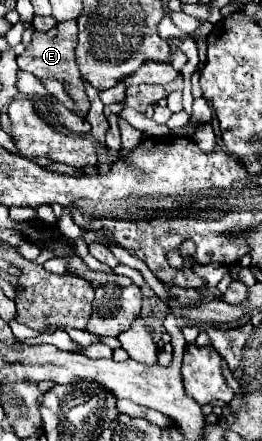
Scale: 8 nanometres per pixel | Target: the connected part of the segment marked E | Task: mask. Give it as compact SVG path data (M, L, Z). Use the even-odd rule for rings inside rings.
M61 22L57 24L57 34L49 36L47 32L33 32L31 46L21 56L17 56L17 64L20 70L37 76L39 80L57 80L65 86L65 92L75 102L75 114L87 116L89 112L89 98L83 86L81 76L77 74L75 64L75 46L77 46L77 22Z

